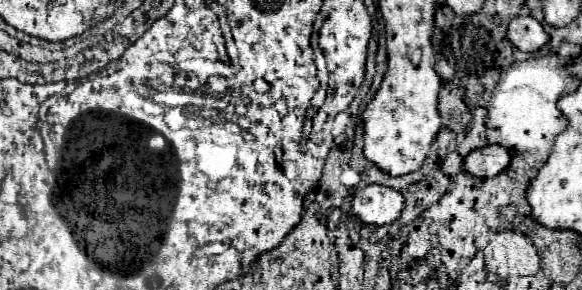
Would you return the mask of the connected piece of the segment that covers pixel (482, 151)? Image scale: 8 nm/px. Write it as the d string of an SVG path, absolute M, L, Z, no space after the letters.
M483 146L465 158L465 172L477 178L491 178L509 166L511 154L503 146Z

